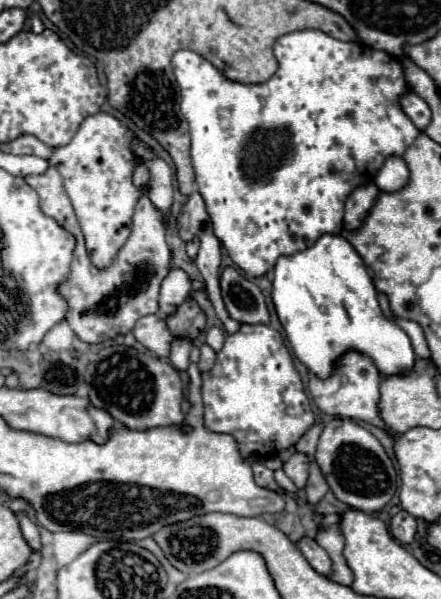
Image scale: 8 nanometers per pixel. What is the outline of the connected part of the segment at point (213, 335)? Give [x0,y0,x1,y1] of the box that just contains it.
[207,326,225,352]

